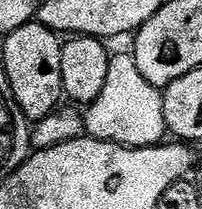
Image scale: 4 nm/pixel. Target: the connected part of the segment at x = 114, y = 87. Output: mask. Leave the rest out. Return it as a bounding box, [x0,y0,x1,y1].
[29,52,168,149]

